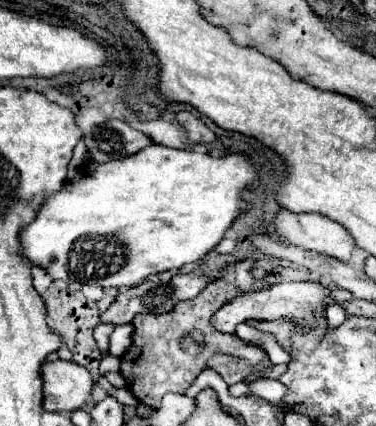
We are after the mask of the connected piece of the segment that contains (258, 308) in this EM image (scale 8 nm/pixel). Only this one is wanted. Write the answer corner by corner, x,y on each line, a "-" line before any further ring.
275,282
269,288
257,290
257,292
245,292
243,296
237,296
229,304
213,316
211,324
219,332
235,332
235,326
245,320
277,320
277,318
291,318
297,322
311,322
313,314
321,308
325,308
325,298
331,296
331,290
319,282

